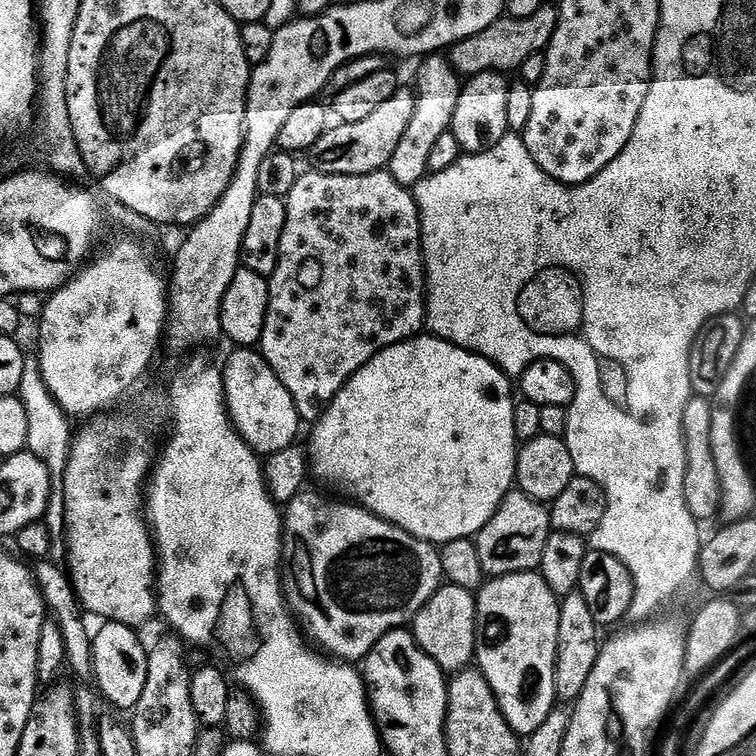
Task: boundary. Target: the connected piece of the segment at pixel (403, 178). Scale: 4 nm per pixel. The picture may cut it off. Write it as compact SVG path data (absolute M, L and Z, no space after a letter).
M433 54L421 64L424 65L417 70L417 84L414 84L416 94L414 118L410 118L410 126L406 126L406 134L402 134L398 150L394 150L394 158L390 158L386 169L394 182L409 190L415 189L429 173L430 149L434 147L434 142L438 142L438 138L442 138L444 132L451 129L454 106L458 106L462 87L457 73L443 55Z

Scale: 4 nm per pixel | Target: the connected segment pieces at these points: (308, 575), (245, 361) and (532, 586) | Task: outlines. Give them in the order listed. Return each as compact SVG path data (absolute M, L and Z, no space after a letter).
M301 494L294 497L283 509L284 547L282 549L282 587L289 613L294 617L295 623L298 625L301 633L317 649L323 650L329 657L335 658L340 662L360 662L363 661L368 651L386 633L396 629L403 629L405 625L415 620L416 615L426 606L426 602L441 587L442 573L440 570L440 557L433 545L428 544L424 540L416 540L409 532L403 532L402 529L394 527L387 520L381 520L380 517L372 515L365 508L361 508L352 502L340 503L344 504L335 504L332 500L323 500L320 496Z
M236 350L233 353L228 360L228 365L223 365L222 375L224 377L224 403L228 405L228 417L232 420L232 426L236 429L237 435L261 458L273 456L293 447L297 443L296 435L300 432L302 421L286 386L282 386L282 382L274 374L274 370L270 370L270 366L259 351Z
M539 571L519 572L489 579L476 596L476 655L475 667L480 669L504 720L517 737L527 738L546 722L557 705L554 690L554 670L558 650L558 614L560 600L551 592Z

